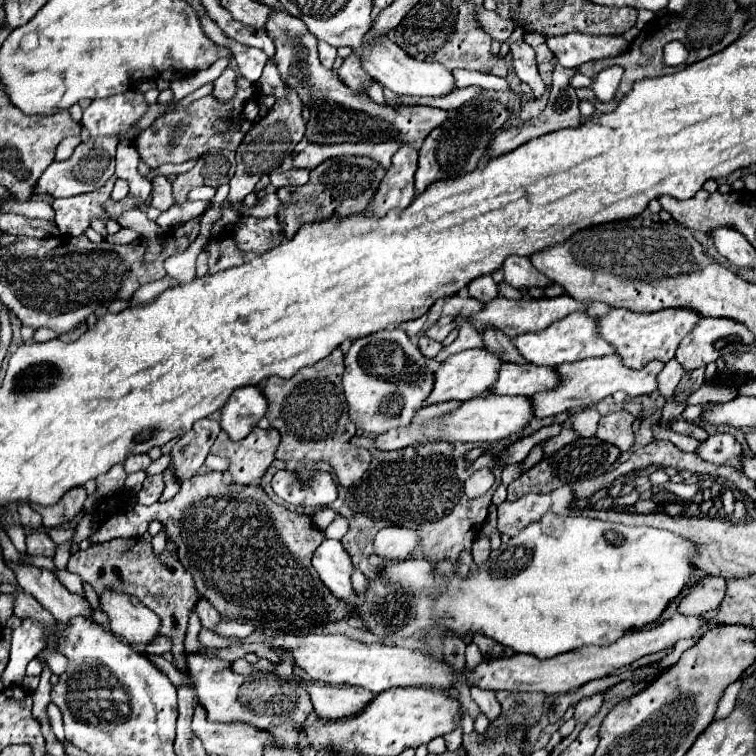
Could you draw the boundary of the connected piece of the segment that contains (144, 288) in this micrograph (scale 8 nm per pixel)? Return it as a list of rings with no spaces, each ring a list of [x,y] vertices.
[[[163,277],[163,279],[159,279],[159,281],[145,283],[145,285],[141,285],[141,287],[133,293],[133,297],[129,299],[129,307],[147,305],[147,303],[151,303],[159,293],[163,293],[165,289],[175,287],[175,285],[177,285],[177,281],[175,281],[175,279],[171,279],[171,277]]]

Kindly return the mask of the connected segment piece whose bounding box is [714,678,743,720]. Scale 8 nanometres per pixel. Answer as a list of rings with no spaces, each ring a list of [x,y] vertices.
[[[739,678],[737,681],[730,684],[726,688],[726,690],[724,691],[724,694],[722,695],[718,703],[714,720],[724,719],[725,717],[729,716],[731,711],[733,711],[733,709],[735,708],[736,699],[742,688],[742,685],[743,685],[743,679]]]

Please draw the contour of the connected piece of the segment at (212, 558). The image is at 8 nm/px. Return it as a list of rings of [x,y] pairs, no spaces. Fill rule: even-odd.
[[[219,471],[195,475],[181,483],[179,493],[171,501],[159,501],[149,507],[137,503],[129,507],[127,513],[111,517],[99,531],[91,535],[91,545],[117,537],[141,537],[147,529],[147,517],[165,525],[167,537],[177,545],[179,561],[193,575],[195,589],[205,599],[211,599],[213,607],[227,619],[251,619],[257,625],[271,629],[309,633],[325,623],[337,623],[353,617],[353,609],[325,589],[325,583],[317,577],[317,571],[311,565],[313,551],[317,545],[321,545],[325,533],[313,525],[309,515],[301,515],[273,503],[261,487],[249,485],[241,487],[241,491],[231,491],[229,485],[223,483],[223,475]]]

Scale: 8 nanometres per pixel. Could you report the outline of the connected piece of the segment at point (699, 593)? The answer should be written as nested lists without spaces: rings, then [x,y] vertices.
[[[707,577],[701,585],[693,587],[691,593],[681,601],[679,613],[683,615],[705,615],[719,607],[727,593],[727,581],[721,577]]]

